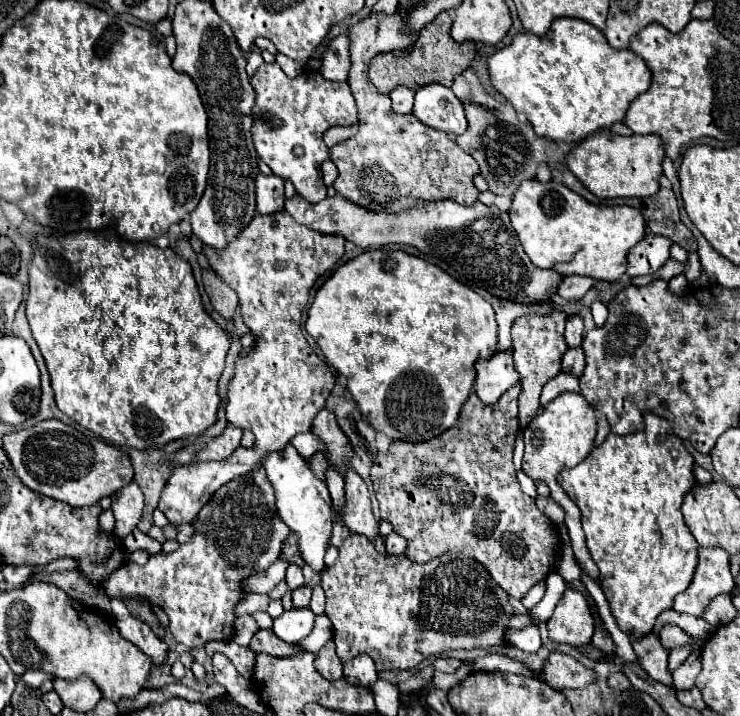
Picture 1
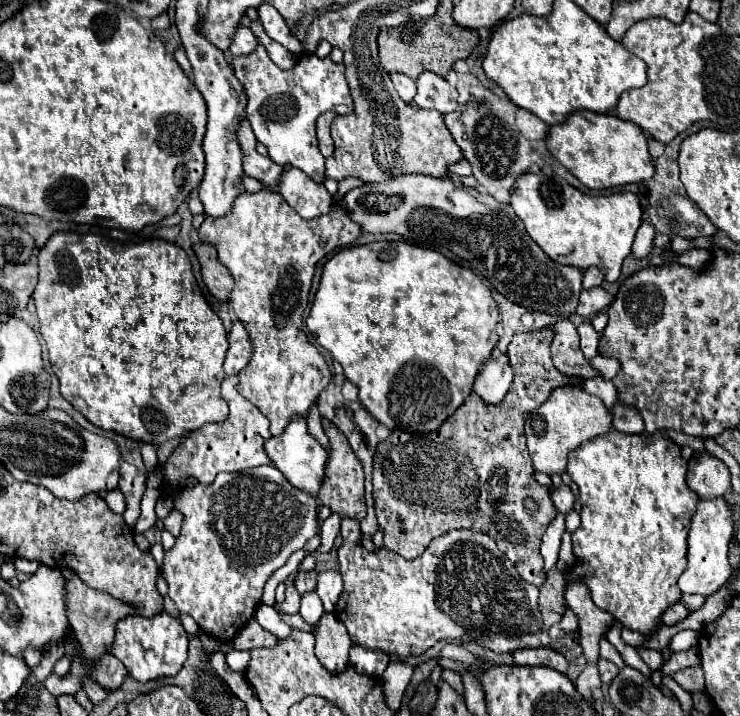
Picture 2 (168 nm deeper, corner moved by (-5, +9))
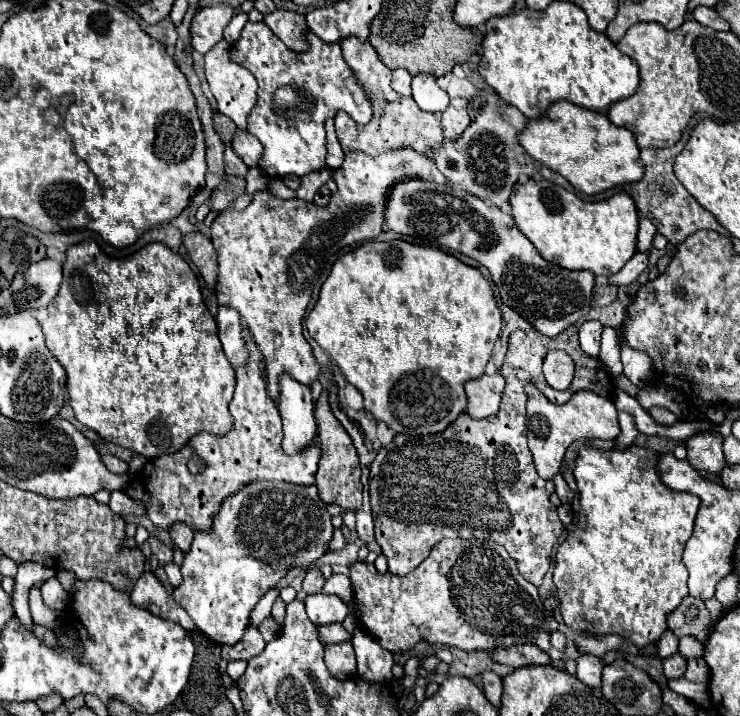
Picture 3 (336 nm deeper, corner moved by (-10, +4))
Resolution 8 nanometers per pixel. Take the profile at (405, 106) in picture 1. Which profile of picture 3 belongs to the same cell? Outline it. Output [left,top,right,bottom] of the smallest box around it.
[390,68,412,96]

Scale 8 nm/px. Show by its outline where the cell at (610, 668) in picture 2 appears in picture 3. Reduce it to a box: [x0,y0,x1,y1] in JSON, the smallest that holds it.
[576,654,604,688]

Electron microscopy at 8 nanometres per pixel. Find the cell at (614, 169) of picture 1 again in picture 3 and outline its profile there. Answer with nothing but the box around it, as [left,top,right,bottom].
[520,102,644,194]

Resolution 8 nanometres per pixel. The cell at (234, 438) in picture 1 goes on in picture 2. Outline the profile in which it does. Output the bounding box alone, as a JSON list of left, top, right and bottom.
[161,377,271,495]

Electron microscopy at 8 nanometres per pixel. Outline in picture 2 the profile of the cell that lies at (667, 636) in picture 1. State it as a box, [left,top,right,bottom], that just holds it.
[661,603,689,625]

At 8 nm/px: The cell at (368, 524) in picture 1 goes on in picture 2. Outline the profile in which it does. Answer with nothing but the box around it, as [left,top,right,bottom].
[319,417,365,521]

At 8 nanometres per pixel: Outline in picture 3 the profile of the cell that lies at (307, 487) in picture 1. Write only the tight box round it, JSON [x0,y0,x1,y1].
[280,378,318,454]

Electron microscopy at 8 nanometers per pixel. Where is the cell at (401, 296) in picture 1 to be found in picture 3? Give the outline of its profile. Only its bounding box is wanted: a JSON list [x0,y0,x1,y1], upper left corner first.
[306,240,502,436]

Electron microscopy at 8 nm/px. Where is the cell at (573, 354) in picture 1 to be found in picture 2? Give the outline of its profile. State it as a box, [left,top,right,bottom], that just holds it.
[577,323,599,359]

